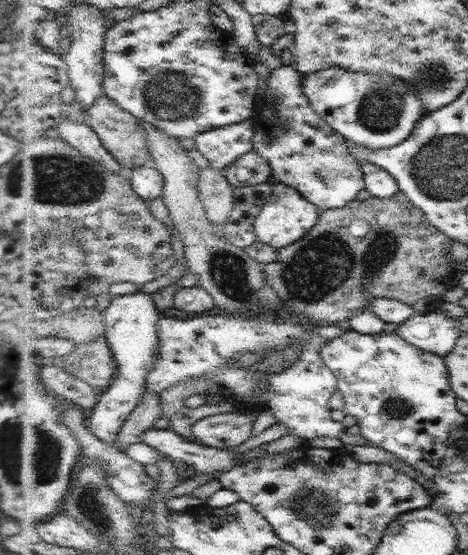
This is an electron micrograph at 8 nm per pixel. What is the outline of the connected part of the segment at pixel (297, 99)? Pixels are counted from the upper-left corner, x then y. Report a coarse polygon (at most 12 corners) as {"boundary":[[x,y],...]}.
{"boundary":[[294,65],[272,70],[254,151],[321,213],[367,189]]}

